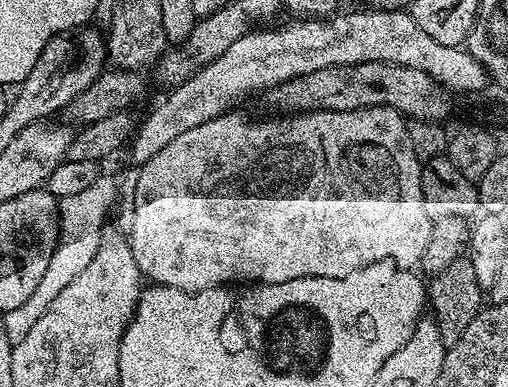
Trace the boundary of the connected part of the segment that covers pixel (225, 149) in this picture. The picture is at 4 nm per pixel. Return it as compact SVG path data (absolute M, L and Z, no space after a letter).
M367 107L357 111L301 111L299 115L268 117L265 123L251 123L236 113L225 113L174 137L166 149L154 153L150 161L139 168L136 188L132 191L132 224L126 238L138 261L138 269L145 280L162 287L183 291L205 291L225 285L255 285L281 283L298 277L346 277L371 263L390 262L398 267L415 268L426 253L430 229L434 222L430 204L424 200L420 168L422 160L410 145L405 116L389 107Z

